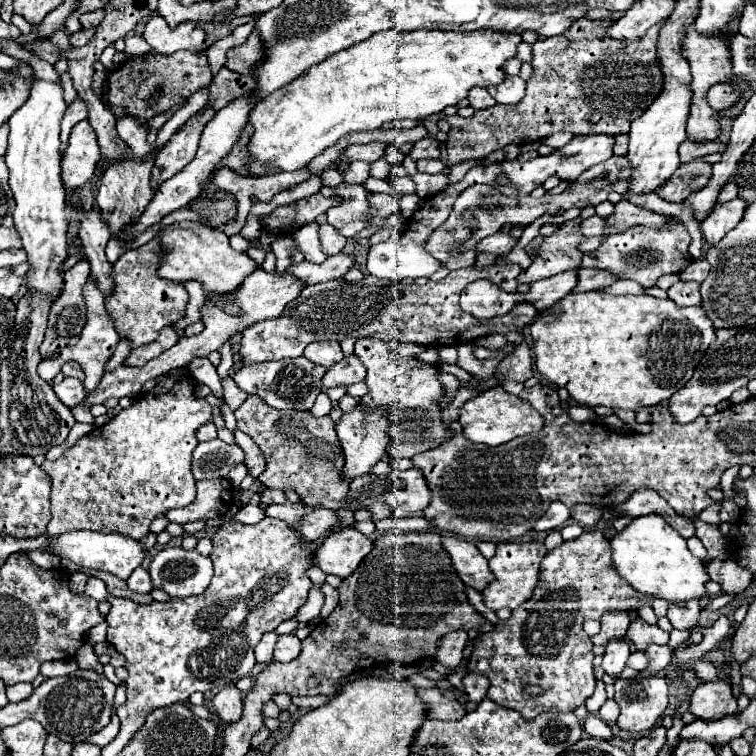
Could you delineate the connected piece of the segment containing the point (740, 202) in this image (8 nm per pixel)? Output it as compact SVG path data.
M735 198L725 204L715 204L713 212L701 222L705 240L709 244L717 244L723 238L723 234L727 234L733 226L737 226L737 222L741 222L745 206L747 204L743 198Z

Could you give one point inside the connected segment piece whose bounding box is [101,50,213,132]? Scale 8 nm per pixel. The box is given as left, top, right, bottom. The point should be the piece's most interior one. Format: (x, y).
(172, 79)

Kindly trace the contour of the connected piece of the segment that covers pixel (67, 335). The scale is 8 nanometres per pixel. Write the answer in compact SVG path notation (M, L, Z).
M81 258L73 268L65 272L65 290L61 300L51 306L49 326L41 344L41 356L49 358L63 348L73 336L79 336L85 326L85 298L83 286L89 278L89 260Z

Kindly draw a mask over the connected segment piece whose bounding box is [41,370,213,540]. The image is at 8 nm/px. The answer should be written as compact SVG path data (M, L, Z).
M169 372L165 376L159 376L155 378L155 386L153 390L149 390L147 394L139 396L133 400L133 404L127 408L127 410L121 410L117 416L113 416L107 424L103 426L97 426L93 428L93 432L89 432L87 436L83 436L75 446L67 448L57 460L49 462L45 460L43 462L43 470L49 474L51 478L51 514L53 514L53 520L49 522L47 526L47 536L61 536L65 532L73 532L73 530L93 530L93 532L103 532L103 534L109 534L109 532L117 532L117 534L125 534L129 538L137 538L141 540L147 532L149 532L149 526L151 522L155 520L157 514L161 512L167 512L171 508L183 508L187 504L193 502L195 498L195 478L193 478L193 472L191 472L191 454L195 450L195 446L199 444L197 442L197 436L195 432L199 430L199 426L203 424L209 424L213 422L213 408L209 408L209 402L205 398L197 398L195 396L195 386L193 386L193 378L189 376L189 372Z

